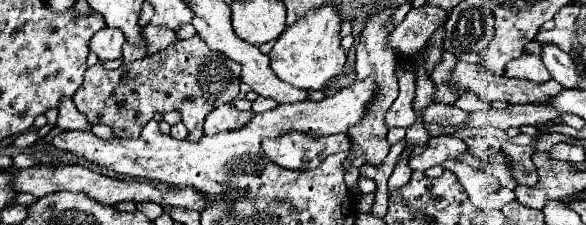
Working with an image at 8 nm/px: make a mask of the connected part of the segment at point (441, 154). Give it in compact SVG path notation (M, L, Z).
M442 136L442 140L430 140L426 150L414 158L410 158L412 170L428 170L430 166L444 164L446 160L456 160L466 150L466 144L456 136Z

